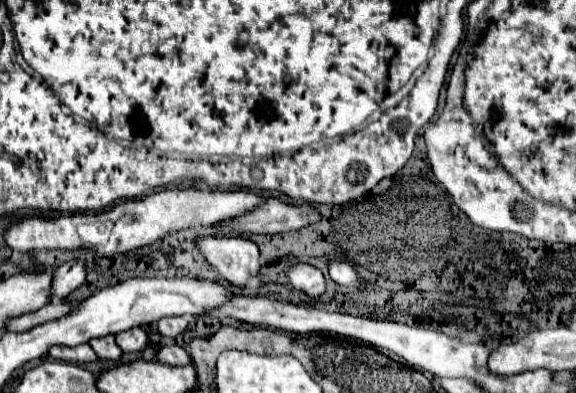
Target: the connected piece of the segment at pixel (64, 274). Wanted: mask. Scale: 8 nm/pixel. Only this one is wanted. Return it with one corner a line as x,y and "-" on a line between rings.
70,260
62,264
52,282
52,298
66,298
72,290
82,286
86,280
86,264
82,260

